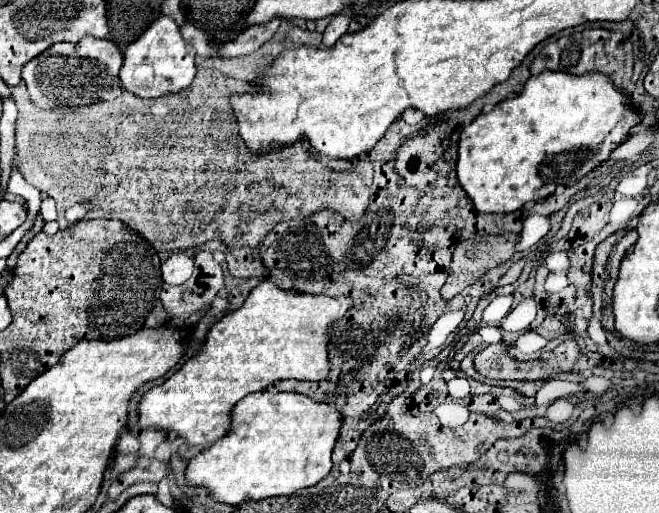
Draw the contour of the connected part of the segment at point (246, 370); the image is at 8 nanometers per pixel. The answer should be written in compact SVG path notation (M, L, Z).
M272 282L258 284L246 302L218 320L202 350L162 386L150 388L140 404L140 426L154 426L184 438L188 444L214 444L230 432L230 412L244 396L266 390L276 380L326 380L330 374L328 328L354 306L348 296L314 296L282 290Z

